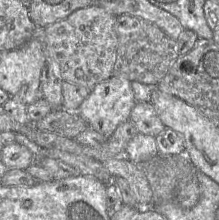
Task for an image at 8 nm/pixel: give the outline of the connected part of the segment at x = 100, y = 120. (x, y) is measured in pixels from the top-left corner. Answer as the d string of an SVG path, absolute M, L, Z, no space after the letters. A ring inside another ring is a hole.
M112 75L90 91L78 112L89 128L108 139L120 124L130 120L135 104L131 82L125 77Z

